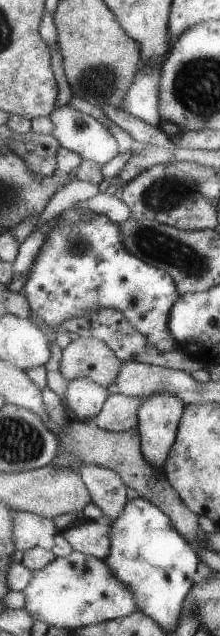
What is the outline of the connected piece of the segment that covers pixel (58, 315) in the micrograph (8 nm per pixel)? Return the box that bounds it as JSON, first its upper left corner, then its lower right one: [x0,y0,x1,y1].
[23,206,181,352]

